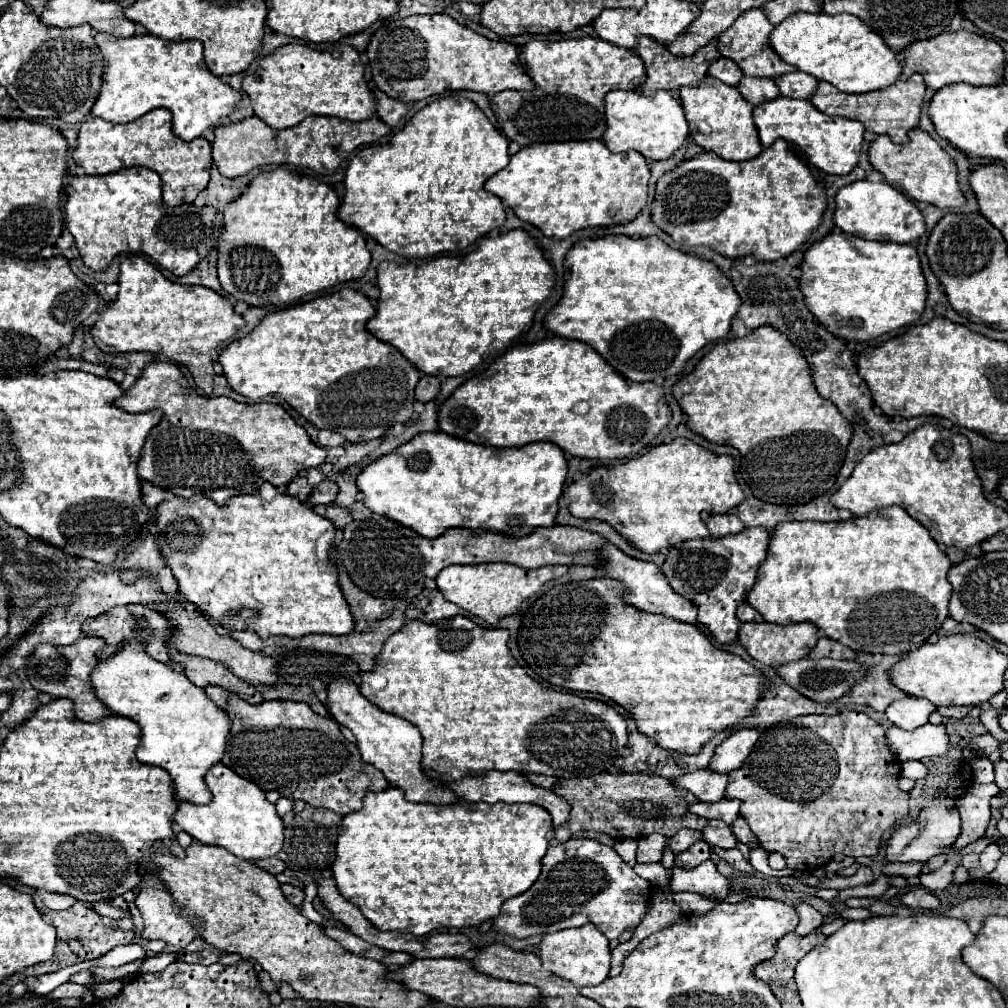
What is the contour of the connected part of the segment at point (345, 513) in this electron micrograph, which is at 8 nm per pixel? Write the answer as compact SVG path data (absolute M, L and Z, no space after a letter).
M316 505L314 511L320 515L320 517L326 517L334 523L336 529L344 529L350 521L352 521L352 515L348 509L342 509L338 505Z

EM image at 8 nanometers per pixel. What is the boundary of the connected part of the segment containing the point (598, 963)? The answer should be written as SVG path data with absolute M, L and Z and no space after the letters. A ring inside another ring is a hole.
M594 923L576 929L564 929L542 937L540 943L542 969L570 981L574 987L582 989L588 985L600 985L610 971L610 947L608 939L598 931Z

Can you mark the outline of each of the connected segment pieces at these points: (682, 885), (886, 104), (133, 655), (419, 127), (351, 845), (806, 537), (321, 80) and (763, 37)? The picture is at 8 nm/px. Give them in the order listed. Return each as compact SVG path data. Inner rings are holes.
M710 859L692 871L684 871L674 865L670 887L674 893L690 891L700 895L720 895L720 897L726 897L732 893L730 881L716 871L716 865Z
M914 73L908 81L896 81L886 89L878 91L868 91L860 95L846 95L838 91L834 85L820 81L816 87L816 93L812 95L812 105L818 107L826 115L840 115L846 119L856 119L860 121L866 131L872 131L876 135L888 135L892 143L908 143L908 131L918 125L920 119L920 109L924 103L924 93L926 85L920 73Z
M124 639L120 649L108 657L98 661L98 665L90 673L90 685L96 693L96 697L114 713L126 719L132 719L140 727L140 745L136 747L136 759L140 763L156 765L166 769L176 785L178 801L190 801L190 803L208 803L210 791L204 783L206 771L220 761L220 755L226 747L228 739L228 717L224 711L220 711L206 695L204 689L196 687L186 679L184 673L176 673L166 663L154 661L140 639Z
M440 97L420 109L388 143L364 147L354 155L346 169L346 193L336 215L338 219L344 219L346 225L358 227L382 247L402 257L432 257L444 251L466 249L490 229L498 229L506 221L502 201L492 193L486 193L484 183L502 171L508 161L506 137L496 131L472 101Z
M388 787L378 793L368 793L362 801L362 809L356 813L350 813L342 817L338 825L338 839L336 839L336 859L332 865L334 881L338 885L338 891L356 905L366 919L372 921L372 925L380 931L412 931L416 937L428 935L436 929L460 929L468 925L478 925L484 921L494 919L500 913L500 907L506 899L516 897L532 887L532 883L540 875L540 859L544 857L548 849L546 833L552 829L552 817L546 809L536 805L506 805L506 803L454 803L454 805L432 805L432 803L410 803L404 799L404 791L396 787Z
M884 507L884 509L874 509L864 517L856 517L852 521L840 521L840 523L816 523L816 521L784 521L778 523L772 531L772 539L768 543L768 555L766 559L760 563L758 573L756 573L756 581L750 587L750 591L746 593L746 601L752 603L752 607L766 619L772 623L780 623L780 625L788 625L788 623L800 623L800 621L808 621L814 623L818 629L822 629L822 633L854 651L864 651L864 653L882 653L882 655L904 655L910 653L912 649L920 647L922 643L928 641L928 637L932 633L936 633L944 619L948 617L948 599L950 599L950 583L946 581L946 573L950 569L950 561L946 557L946 553L940 551L938 543L928 535L926 527L920 527L920 523L916 523L916 519L912 519L904 509L900 507Z
M284 45L260 61L260 67L244 75L242 89L248 93L254 115L272 129L288 129L310 115L330 115L348 121L362 121L376 113L376 99L358 61L358 51L340 45Z
M750 9L746 13L742 13L720 37L718 37L718 53L726 59L732 59L744 75L750 77L778 77L784 73L792 73L796 71L796 67L786 65L778 55L774 55L774 51L768 47L768 35L772 33L774 25L762 15L762 9Z

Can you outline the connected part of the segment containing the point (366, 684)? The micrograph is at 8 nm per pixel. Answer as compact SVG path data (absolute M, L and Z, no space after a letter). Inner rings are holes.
M456 615L454 619L444 621L442 625L428 625L424 621L408 621L400 631L396 631L392 637L384 641L382 653L374 659L374 669L360 673L360 693L378 705L380 709L394 713L412 725L418 727L422 735L422 771L438 781L456 781L468 775L482 775L484 771L516 771L516 773L542 773L542 775L554 775L554 777L590 777L598 773L614 773L616 771L616 761L620 759L620 751L626 747L628 741L628 731L622 715L618 715L610 705L596 701L596 699L586 699L578 697L574 693L566 691L556 691L542 687L538 681L526 675L526 671L512 659L508 647L508 631L506 629L484 629L478 623L474 623L468 617Z

